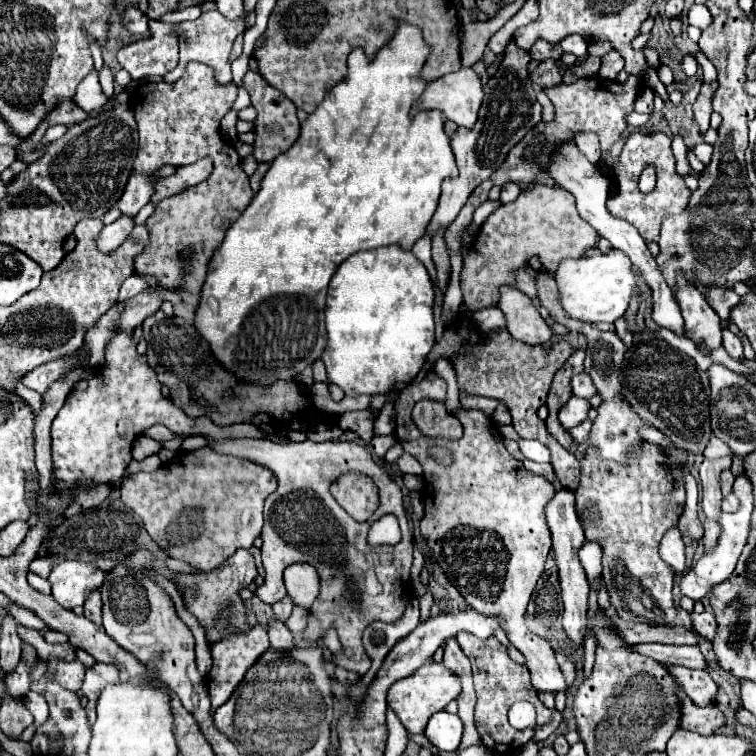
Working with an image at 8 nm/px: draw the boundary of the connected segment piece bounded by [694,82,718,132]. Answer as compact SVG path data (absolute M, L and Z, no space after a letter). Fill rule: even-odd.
M704 82L702 88L700 88L700 96L694 102L694 120L698 122L702 132L706 132L710 128L710 114L712 114L712 104L710 102L712 102L712 94L716 92L716 88L718 88L716 82L712 82L712 84Z

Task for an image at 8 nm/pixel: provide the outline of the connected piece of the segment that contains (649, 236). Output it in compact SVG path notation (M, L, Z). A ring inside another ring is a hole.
M644 132L630 134L618 162L614 164L614 174L616 174L616 182L618 182L618 192L612 198L608 198L608 210L614 216L620 216L622 220L628 220L630 224L634 224L644 240L658 242L662 218L666 214L682 212L690 198L690 190L684 186L682 176L676 172L676 160L674 160L674 154L670 148L670 138L662 132L656 132L652 136L646 136ZM648 164L656 166L658 182L650 194L642 194L638 190L638 178L640 178L640 172Z

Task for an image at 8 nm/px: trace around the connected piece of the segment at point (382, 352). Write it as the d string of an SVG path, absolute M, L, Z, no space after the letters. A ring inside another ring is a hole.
M400 244L380 246L374 250L356 252L346 258L336 270L328 286L326 328L328 344L322 352L322 362L328 372L328 382L338 384L346 396L386 394L398 382L412 382L428 352L434 346L434 284L426 266Z

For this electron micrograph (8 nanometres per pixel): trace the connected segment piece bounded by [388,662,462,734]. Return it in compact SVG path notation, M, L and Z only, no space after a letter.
M428 662L422 668L418 668L412 676L402 678L398 682L394 682L388 690L388 704L394 708L394 712L398 714L400 722L404 724L404 728L412 734L420 734L426 728L428 718L438 712L444 710L446 704L450 700L454 700L460 694L462 686L460 686L460 676L450 672L444 664L434 664Z

